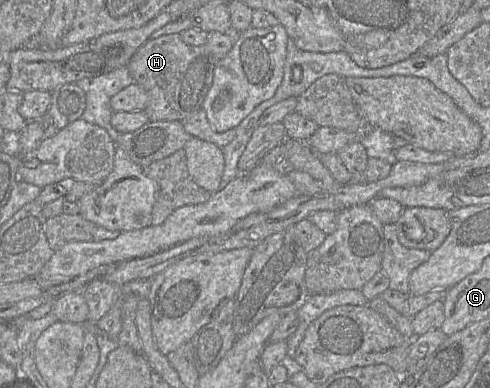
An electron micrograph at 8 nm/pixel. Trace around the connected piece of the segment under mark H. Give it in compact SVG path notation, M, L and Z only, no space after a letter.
M168 34L159 38L149 39L134 54L127 65L135 83L142 87L149 96L145 113L149 121L179 121L199 111L205 97L212 86L214 70L219 60L210 52L206 45L191 46L185 43L180 34Z

